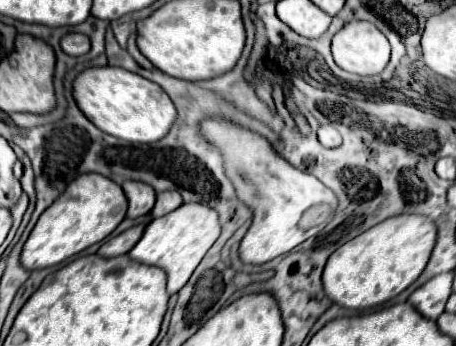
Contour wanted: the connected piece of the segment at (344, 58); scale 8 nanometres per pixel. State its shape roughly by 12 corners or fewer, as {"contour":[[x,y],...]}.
{"contour":[[347,22],[333,36],[339,68],[381,74],[387,38],[371,22]]}

